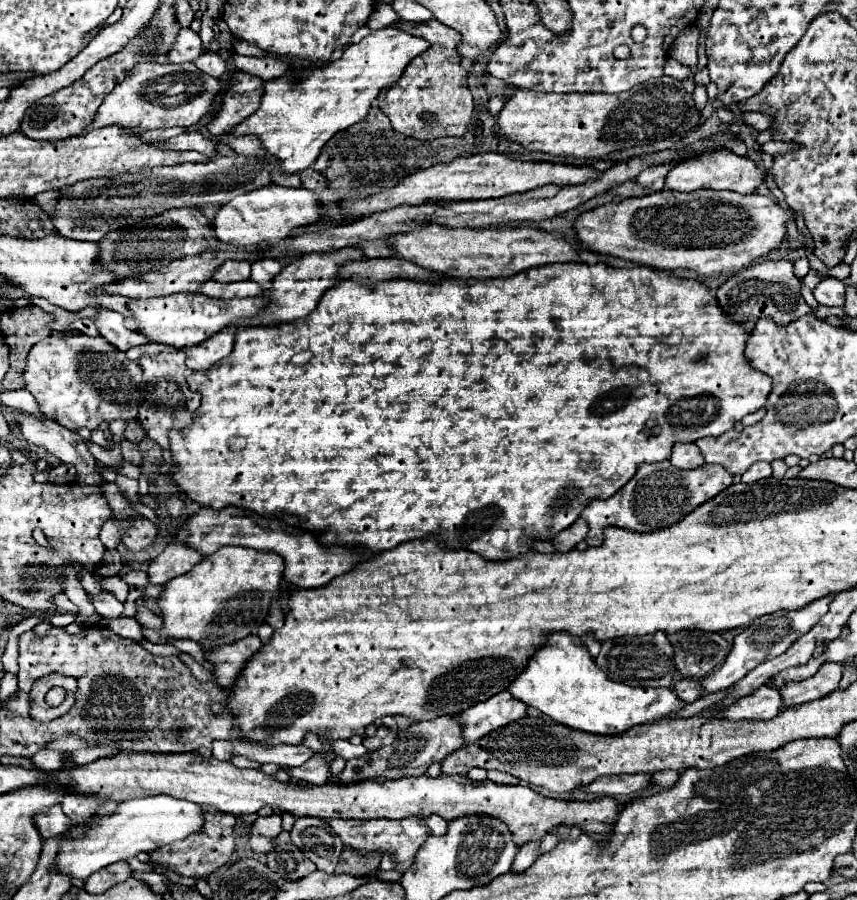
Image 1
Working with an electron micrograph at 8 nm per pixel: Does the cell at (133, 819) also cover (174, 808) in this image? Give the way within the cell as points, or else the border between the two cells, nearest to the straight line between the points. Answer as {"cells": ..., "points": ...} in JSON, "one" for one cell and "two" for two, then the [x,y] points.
{"cells":"one","points":[[156,820]]}

